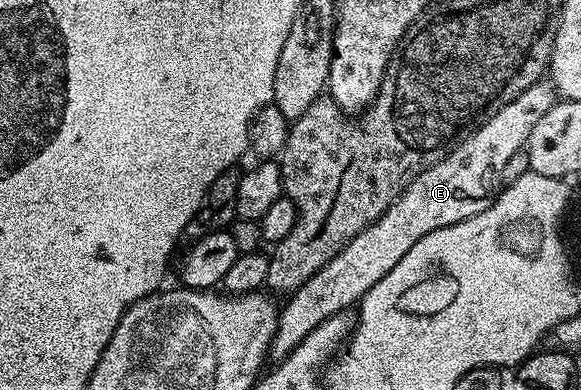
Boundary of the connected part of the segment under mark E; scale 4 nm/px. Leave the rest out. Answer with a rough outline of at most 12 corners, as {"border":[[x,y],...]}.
{"border":[[547,80],[414,178],[285,300],[271,360],[351,310],[430,231],[486,211]]}

